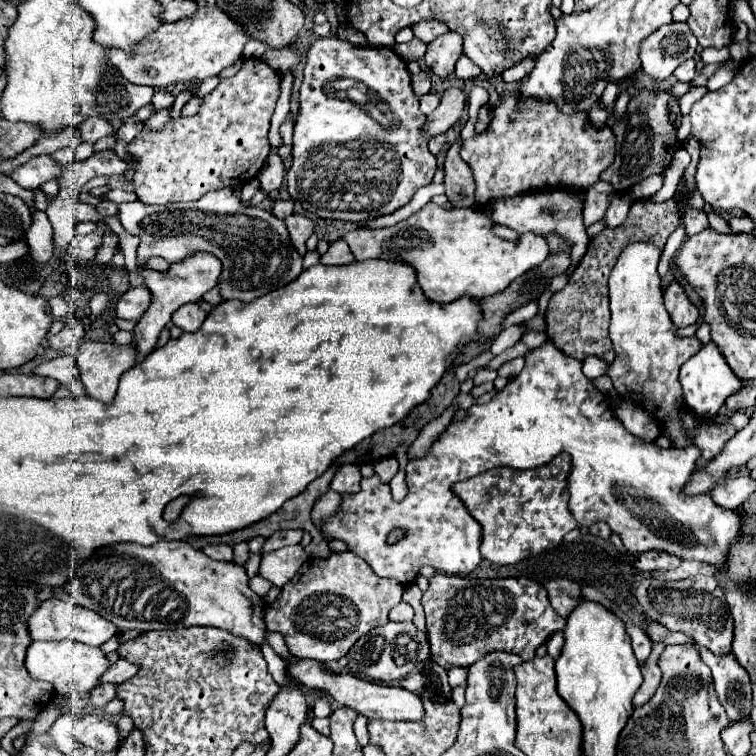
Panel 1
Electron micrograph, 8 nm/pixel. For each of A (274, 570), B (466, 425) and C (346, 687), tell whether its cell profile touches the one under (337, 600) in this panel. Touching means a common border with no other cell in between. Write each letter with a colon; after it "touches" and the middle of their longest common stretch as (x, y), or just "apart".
A: touches (295, 573)
B: touches (372, 568)
C: touches (310, 659)

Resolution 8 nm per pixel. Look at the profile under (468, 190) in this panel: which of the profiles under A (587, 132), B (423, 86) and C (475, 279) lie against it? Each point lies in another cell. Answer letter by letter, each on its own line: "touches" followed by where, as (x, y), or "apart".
A: touches (471, 171)
B: apart
C: touches (464, 207)

